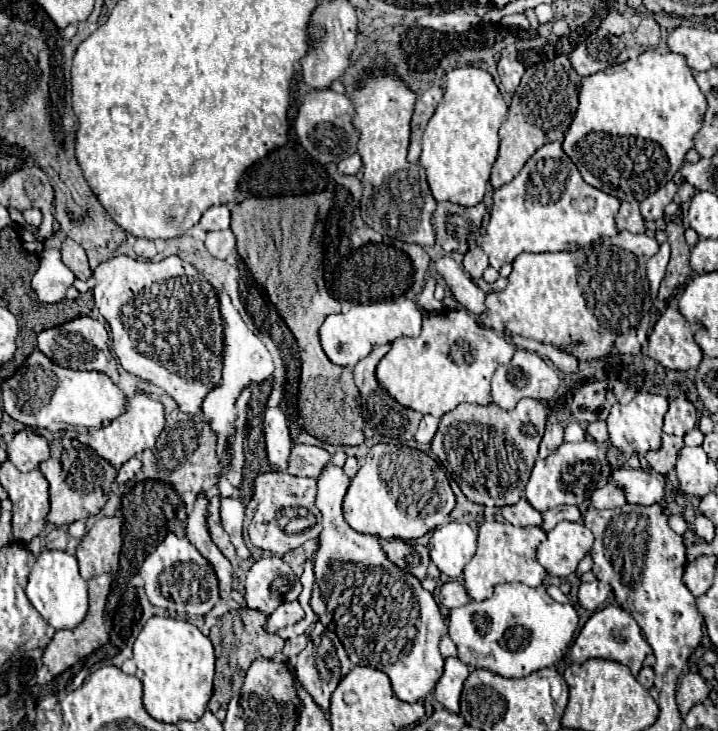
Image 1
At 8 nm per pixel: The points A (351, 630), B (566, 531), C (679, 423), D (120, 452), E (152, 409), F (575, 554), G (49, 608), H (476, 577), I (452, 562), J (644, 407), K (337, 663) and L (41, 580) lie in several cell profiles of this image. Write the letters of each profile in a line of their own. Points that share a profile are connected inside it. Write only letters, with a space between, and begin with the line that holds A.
A
B F
C
D E
G L
H
I
J
K

